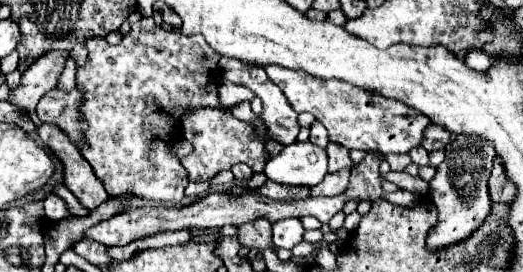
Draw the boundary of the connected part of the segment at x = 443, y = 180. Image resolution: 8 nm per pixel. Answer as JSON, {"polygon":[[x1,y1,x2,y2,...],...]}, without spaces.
{"polygon":[[452,138,446,146,446,158,430,180,430,196,438,208,438,222,428,234,426,248,438,252,468,240,490,216,488,178,492,170,494,148,478,142,478,138]]}

